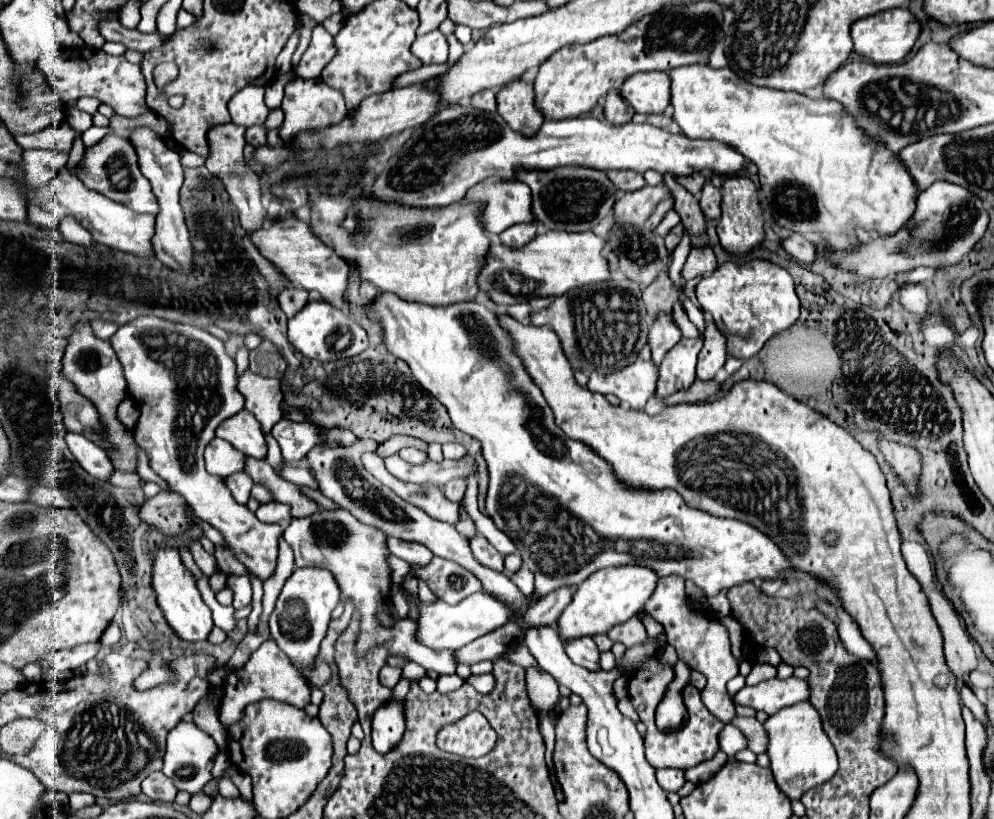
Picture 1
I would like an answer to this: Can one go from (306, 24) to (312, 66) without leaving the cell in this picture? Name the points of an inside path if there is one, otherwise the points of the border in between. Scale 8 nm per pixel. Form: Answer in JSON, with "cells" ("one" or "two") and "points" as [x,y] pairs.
{"cells":"two","points":[[292,67],[296,67],[298,65],[298,62],[300,62],[300,58],[308,49],[308,46],[311,42],[311,33],[315,25]]}

